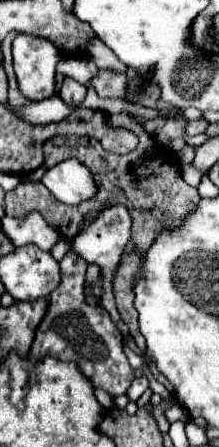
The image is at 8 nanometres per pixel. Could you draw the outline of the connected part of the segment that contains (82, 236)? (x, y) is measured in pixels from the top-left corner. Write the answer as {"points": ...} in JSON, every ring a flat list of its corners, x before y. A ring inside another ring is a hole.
{"points":[[115,205,115,207,109,207,105,211,99,213,99,217,87,227,83,229,75,241,71,243,71,249,83,257,87,263,95,263,103,275,103,293,101,293,101,305,107,309,107,313,111,315,111,319,115,321,117,329,125,335,125,337,131,337,129,333,129,327,123,323,117,307,115,307,115,297,113,297,113,291,111,291,111,281,113,281,113,271,115,267,119,265,121,261,121,255,125,251,125,245,129,241,129,233,131,233,131,217,129,217,129,211,123,207,123,205]]}

